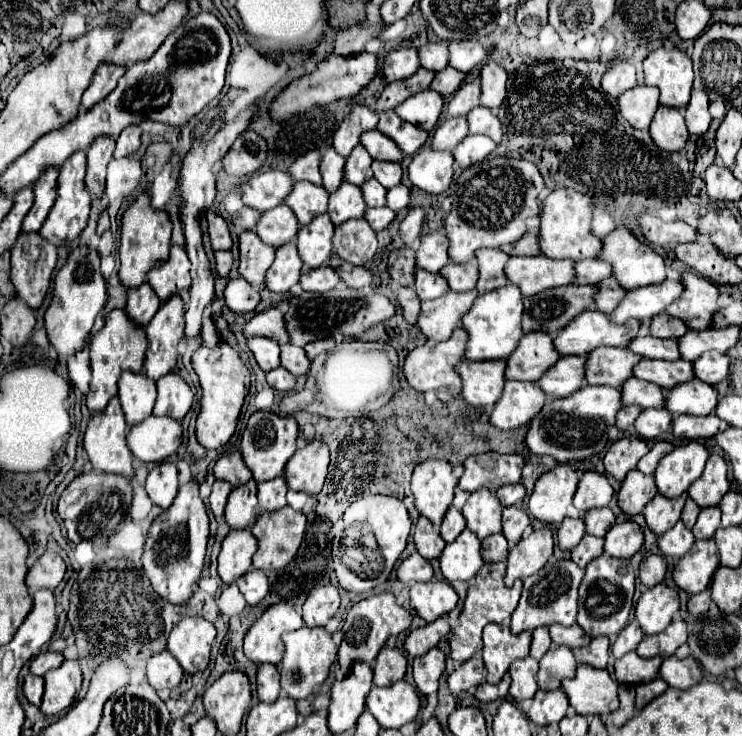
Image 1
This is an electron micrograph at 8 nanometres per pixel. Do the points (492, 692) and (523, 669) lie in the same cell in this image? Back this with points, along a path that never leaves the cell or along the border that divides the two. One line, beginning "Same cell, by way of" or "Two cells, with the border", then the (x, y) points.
Two cells, with the border (508, 674), (510, 674), (512, 679), (512, 683), (508, 692), (508, 697)

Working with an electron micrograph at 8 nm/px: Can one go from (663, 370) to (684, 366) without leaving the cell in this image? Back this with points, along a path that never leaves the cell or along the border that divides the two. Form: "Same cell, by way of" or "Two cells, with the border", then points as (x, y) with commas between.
Same cell, by way of (673, 367)

